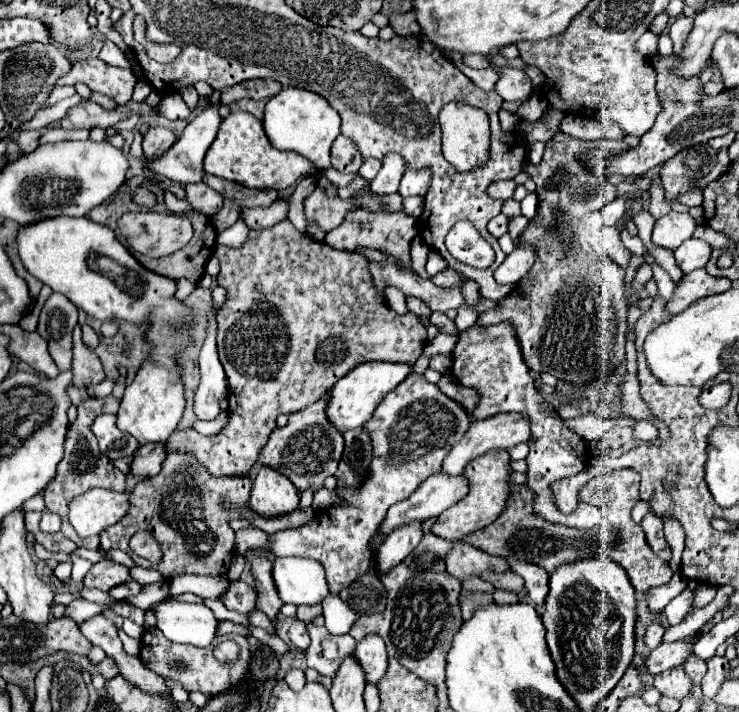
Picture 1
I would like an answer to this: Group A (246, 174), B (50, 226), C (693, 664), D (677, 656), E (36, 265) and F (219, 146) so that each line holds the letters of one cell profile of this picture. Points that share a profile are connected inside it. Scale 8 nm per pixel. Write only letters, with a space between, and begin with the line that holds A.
A F
B E
C
D

